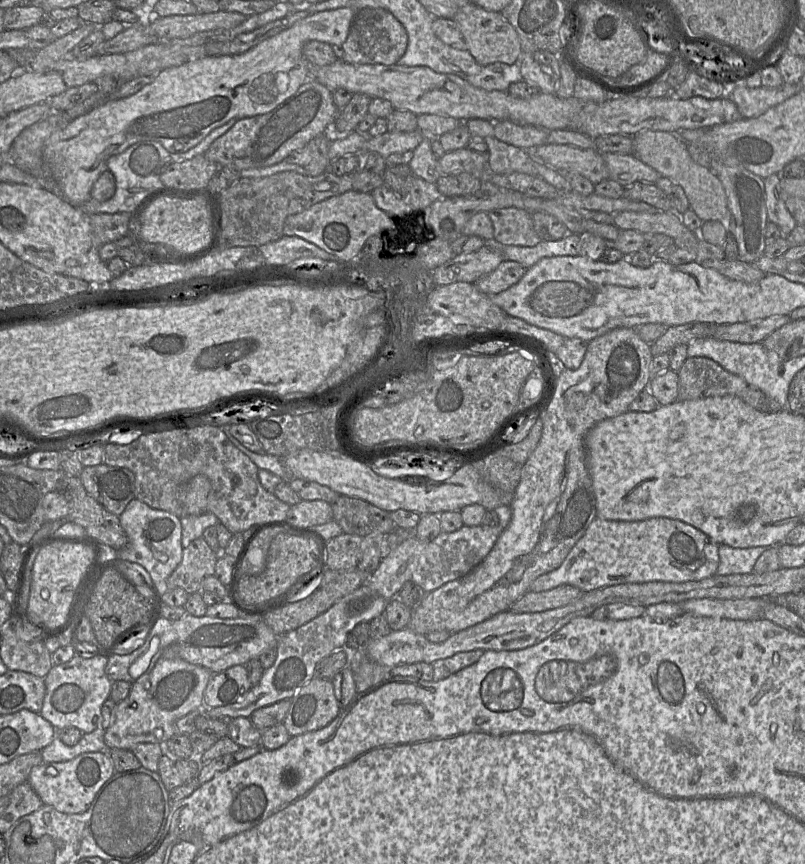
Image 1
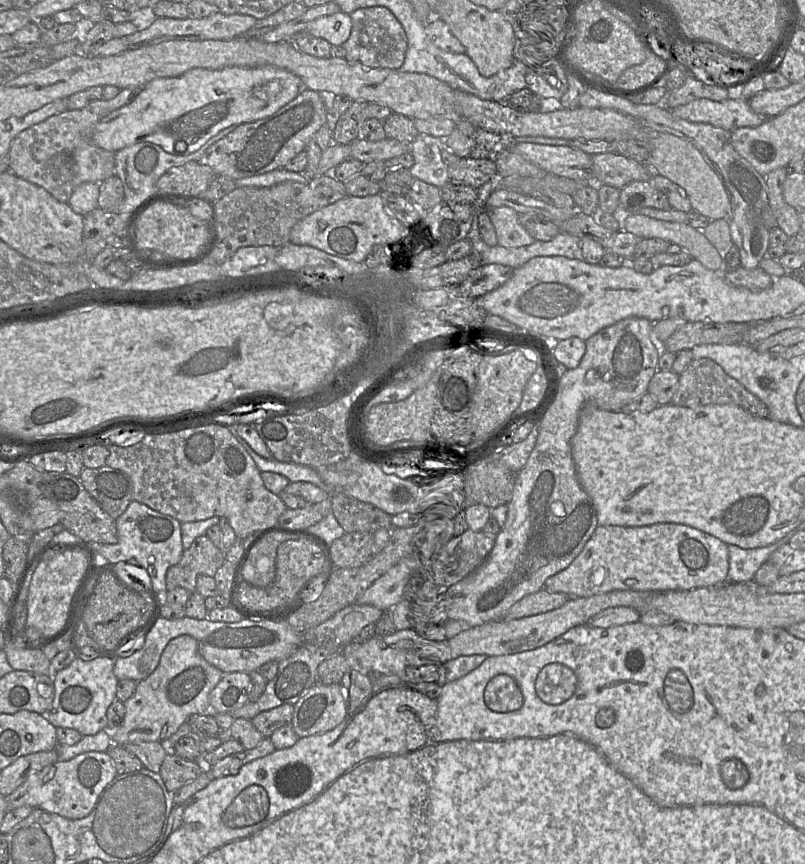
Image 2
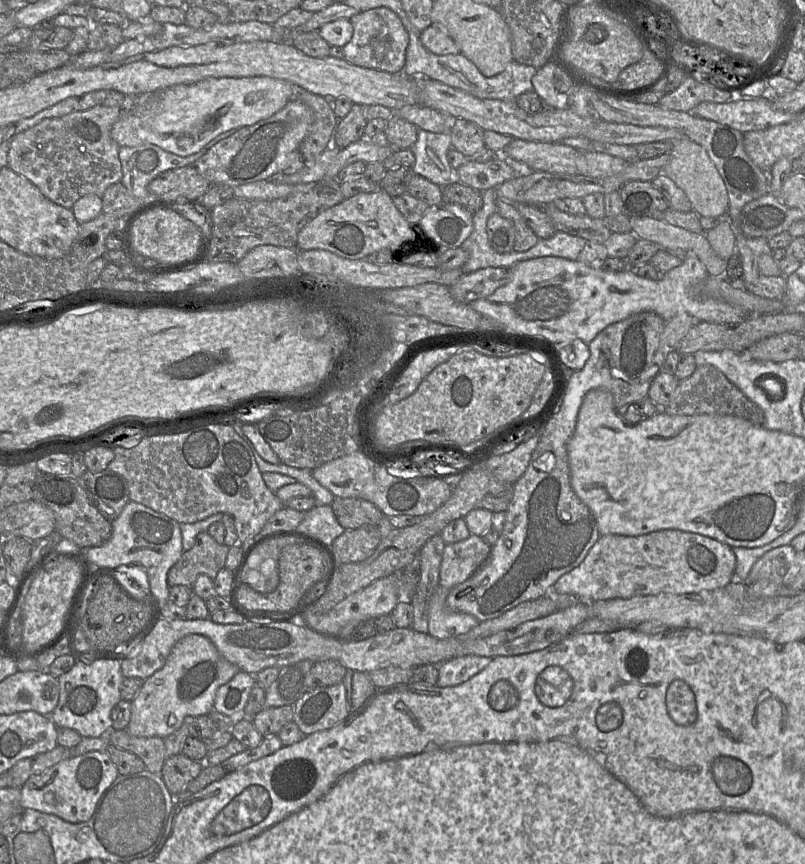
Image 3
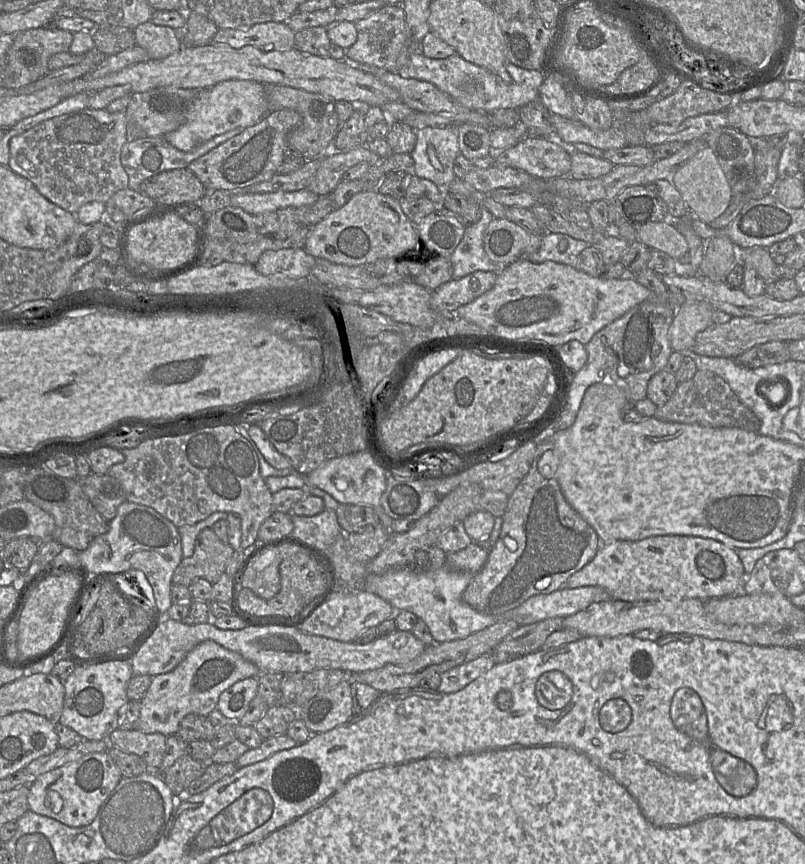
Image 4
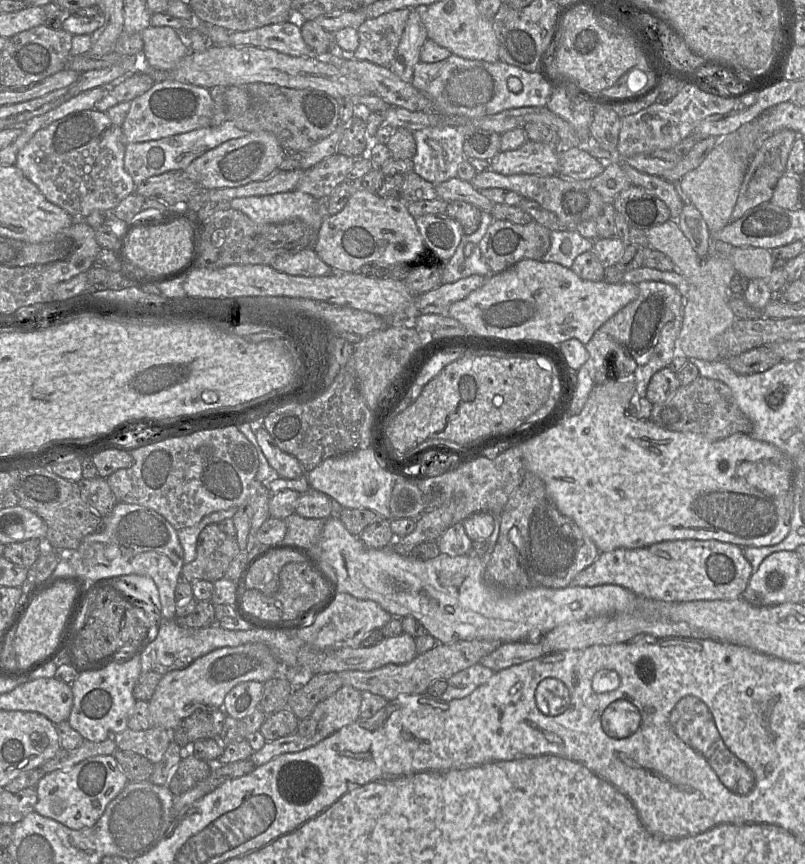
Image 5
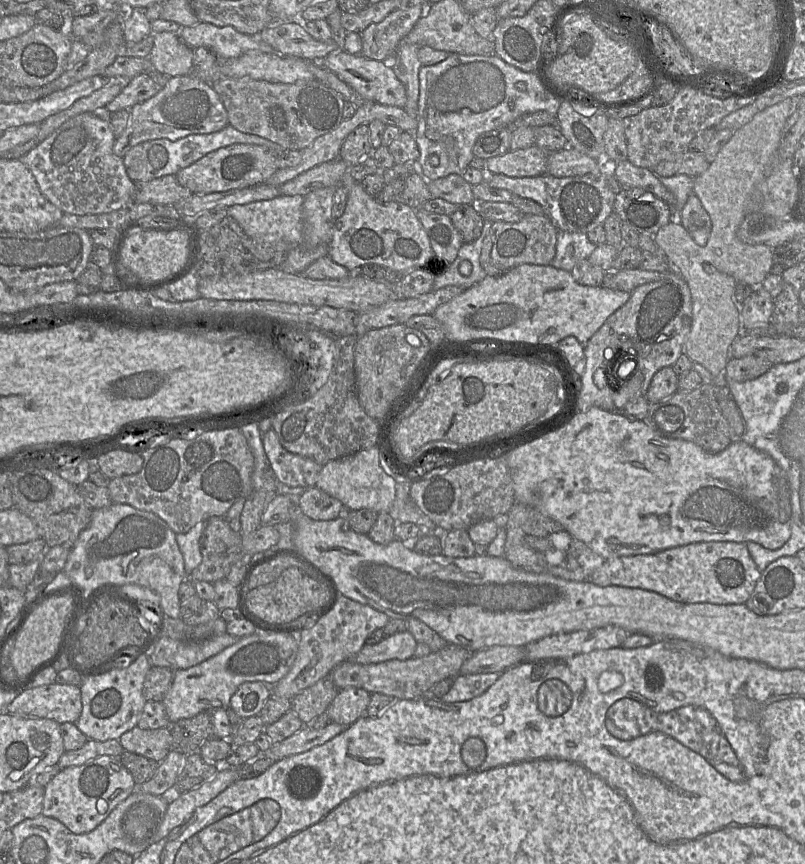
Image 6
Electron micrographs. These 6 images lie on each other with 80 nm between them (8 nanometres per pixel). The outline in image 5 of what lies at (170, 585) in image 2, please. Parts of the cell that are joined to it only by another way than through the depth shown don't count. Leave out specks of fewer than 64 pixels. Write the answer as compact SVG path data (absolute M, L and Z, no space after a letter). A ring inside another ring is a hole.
M218 524L207 525L196 543L196 558L183 565L180 581L205 580L214 583L225 577L232 560L239 554L236 537L225 534Z

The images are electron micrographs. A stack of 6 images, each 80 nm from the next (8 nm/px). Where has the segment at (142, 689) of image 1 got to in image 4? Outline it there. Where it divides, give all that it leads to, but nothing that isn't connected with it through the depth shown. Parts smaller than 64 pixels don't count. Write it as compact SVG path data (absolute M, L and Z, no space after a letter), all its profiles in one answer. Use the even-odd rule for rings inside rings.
M212 640L192 649L170 672L152 677L151 684L140 701L137 730L150 734L175 735L181 720L189 714L208 716L215 708L220 694L237 681L257 677L259 668L239 653L230 651Z

